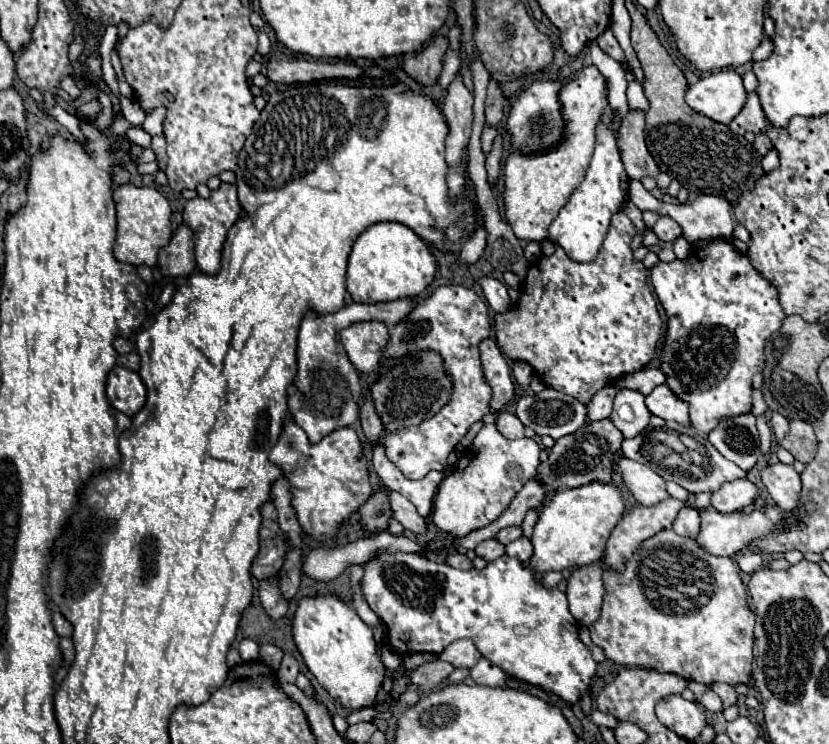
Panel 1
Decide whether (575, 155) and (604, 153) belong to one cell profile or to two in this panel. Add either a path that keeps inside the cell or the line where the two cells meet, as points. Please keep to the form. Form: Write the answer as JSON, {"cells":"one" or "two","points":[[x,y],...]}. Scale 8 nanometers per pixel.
{"cells":"two","points":[[548,230],[553,220],[559,215],[561,208],[569,201],[573,190],[584,179],[584,173],[594,154],[596,142],[595,128],[600,123]]}

